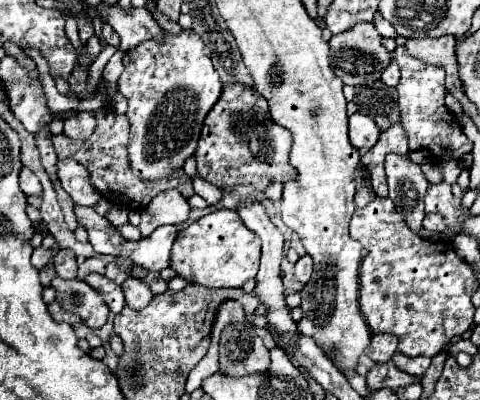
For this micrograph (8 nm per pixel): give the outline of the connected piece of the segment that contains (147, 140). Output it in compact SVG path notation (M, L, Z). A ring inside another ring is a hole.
M185 30L181 32L181 36L167 34L163 42L149 40L145 44L139 44L137 48L131 48L123 56L123 66L125 70L119 76L117 84L119 84L119 92L125 96L129 104L129 110L127 110L127 118L131 124L129 148L127 148L129 168L141 180L165 180L175 170L183 168L185 160L193 156L201 134L201 124L209 108L213 108L213 104L217 102L217 96L221 94L223 84L219 80L219 74L213 68L211 52L205 48L203 40L193 30Z

